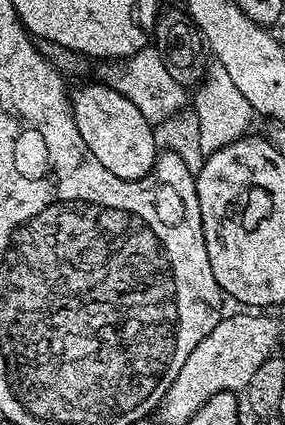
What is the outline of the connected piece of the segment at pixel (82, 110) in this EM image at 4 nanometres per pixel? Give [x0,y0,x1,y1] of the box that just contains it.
[71,81,157,179]

